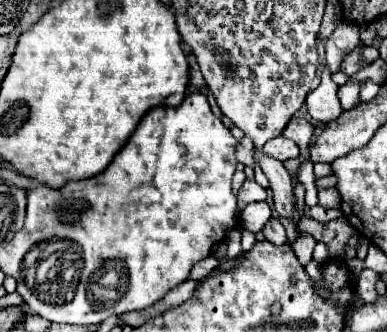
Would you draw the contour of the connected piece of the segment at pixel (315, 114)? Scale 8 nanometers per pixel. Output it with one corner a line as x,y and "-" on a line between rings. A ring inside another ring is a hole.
324,69
320,85
306,97
306,107
314,121
332,121
342,113
336,91
338,85
330,79
330,71

